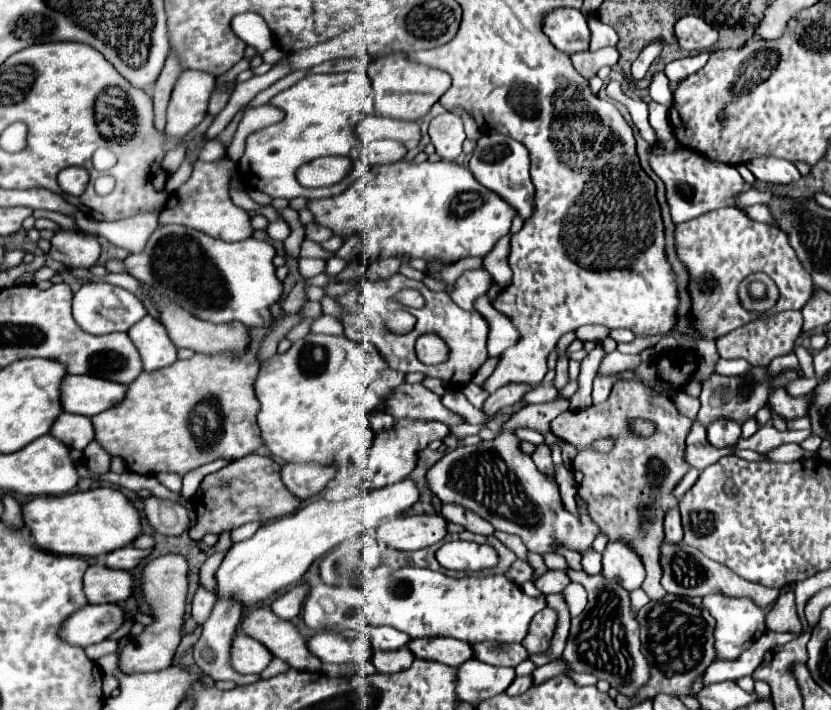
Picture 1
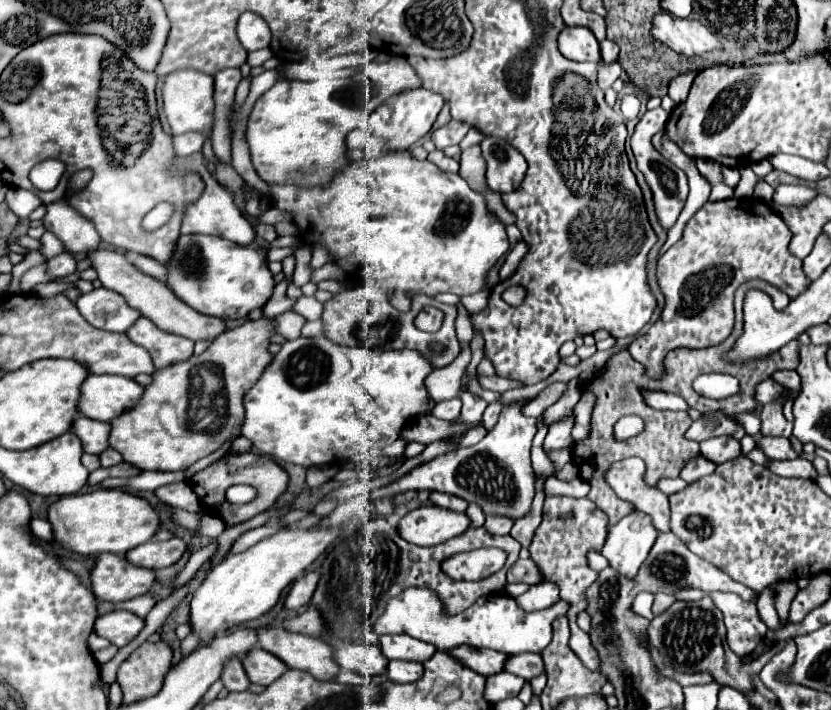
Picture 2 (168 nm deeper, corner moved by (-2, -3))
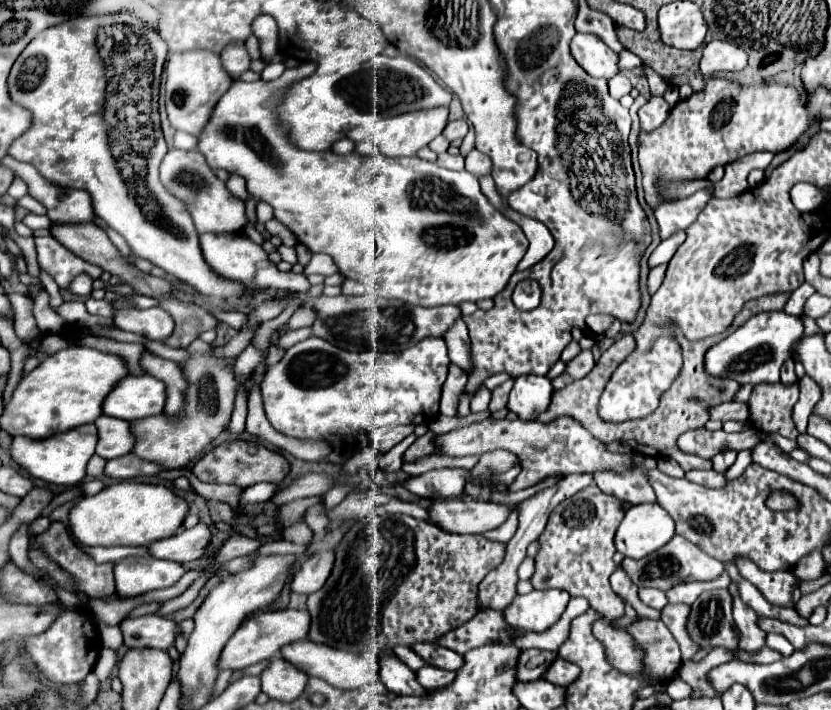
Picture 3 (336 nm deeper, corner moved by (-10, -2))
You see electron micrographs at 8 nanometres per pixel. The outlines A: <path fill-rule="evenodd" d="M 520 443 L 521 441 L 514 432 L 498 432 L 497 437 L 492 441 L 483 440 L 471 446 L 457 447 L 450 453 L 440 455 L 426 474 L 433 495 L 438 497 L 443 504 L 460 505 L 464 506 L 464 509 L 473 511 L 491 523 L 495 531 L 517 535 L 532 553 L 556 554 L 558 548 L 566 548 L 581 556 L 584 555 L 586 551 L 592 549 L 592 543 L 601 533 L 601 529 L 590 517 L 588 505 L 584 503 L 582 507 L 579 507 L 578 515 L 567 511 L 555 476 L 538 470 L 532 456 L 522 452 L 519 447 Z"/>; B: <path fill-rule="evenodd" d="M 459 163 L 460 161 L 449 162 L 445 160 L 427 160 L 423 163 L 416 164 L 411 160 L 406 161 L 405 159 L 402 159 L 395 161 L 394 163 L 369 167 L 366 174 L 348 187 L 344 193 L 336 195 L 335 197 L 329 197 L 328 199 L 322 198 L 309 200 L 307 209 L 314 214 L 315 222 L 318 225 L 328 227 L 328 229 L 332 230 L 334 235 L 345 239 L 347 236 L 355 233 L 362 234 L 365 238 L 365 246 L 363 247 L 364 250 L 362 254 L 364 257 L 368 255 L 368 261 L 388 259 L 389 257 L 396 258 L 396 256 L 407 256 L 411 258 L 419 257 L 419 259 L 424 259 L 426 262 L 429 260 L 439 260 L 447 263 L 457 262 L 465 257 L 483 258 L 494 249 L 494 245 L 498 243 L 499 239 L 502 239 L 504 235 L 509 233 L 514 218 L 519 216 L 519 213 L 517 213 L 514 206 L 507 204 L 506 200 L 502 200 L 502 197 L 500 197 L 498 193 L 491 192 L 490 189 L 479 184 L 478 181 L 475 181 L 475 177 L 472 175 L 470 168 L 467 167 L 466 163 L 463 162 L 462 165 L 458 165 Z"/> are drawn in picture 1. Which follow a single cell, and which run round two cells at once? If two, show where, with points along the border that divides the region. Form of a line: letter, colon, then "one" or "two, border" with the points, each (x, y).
A: one
B: one

